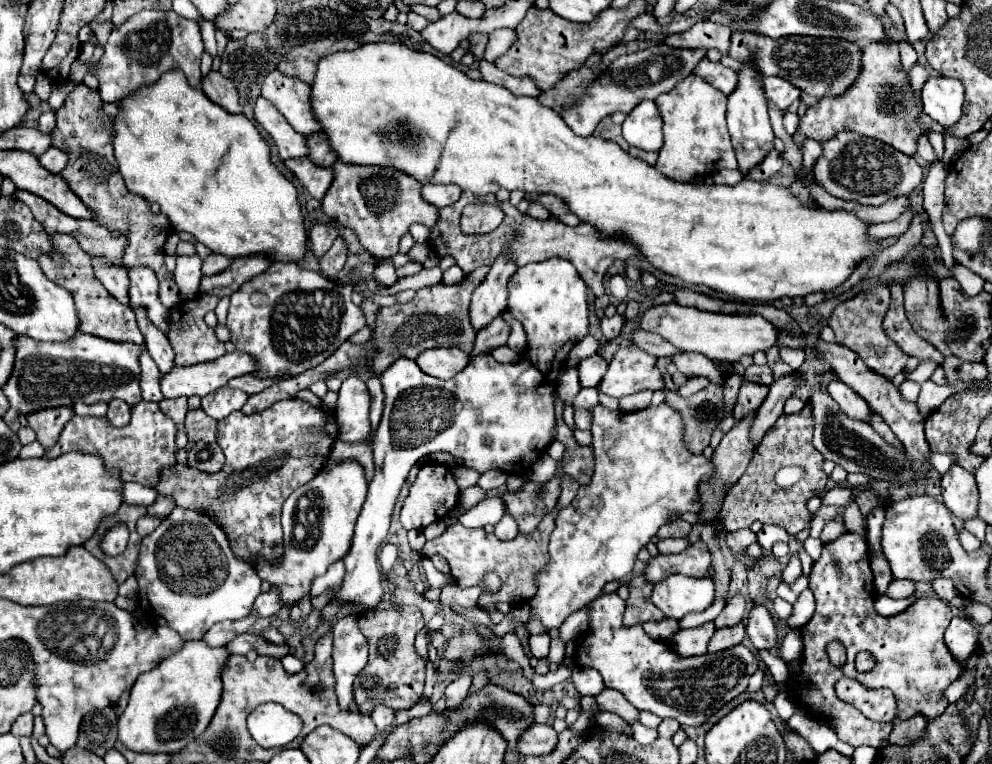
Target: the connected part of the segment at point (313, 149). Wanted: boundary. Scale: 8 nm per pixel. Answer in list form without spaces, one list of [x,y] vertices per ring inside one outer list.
[[[314,132],[314,134],[306,136],[306,146],[308,146],[308,158],[314,164],[330,168],[336,162],[336,156],[328,148],[328,140],[326,140],[326,136],[322,136],[322,132]]]

